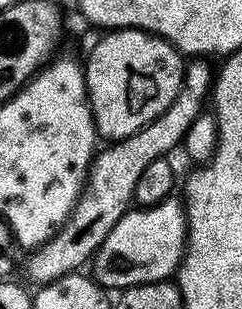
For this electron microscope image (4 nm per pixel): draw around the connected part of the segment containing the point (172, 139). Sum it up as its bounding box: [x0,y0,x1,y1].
[25,60,215,284]

